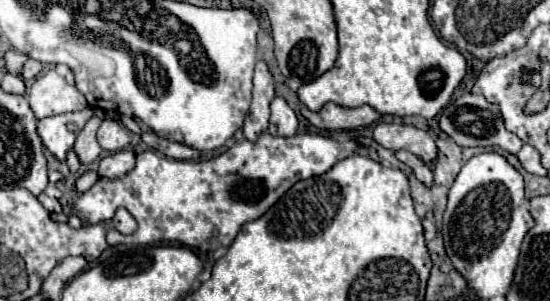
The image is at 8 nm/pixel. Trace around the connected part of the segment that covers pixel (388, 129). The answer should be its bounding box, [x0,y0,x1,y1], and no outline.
[373,122,439,164]

